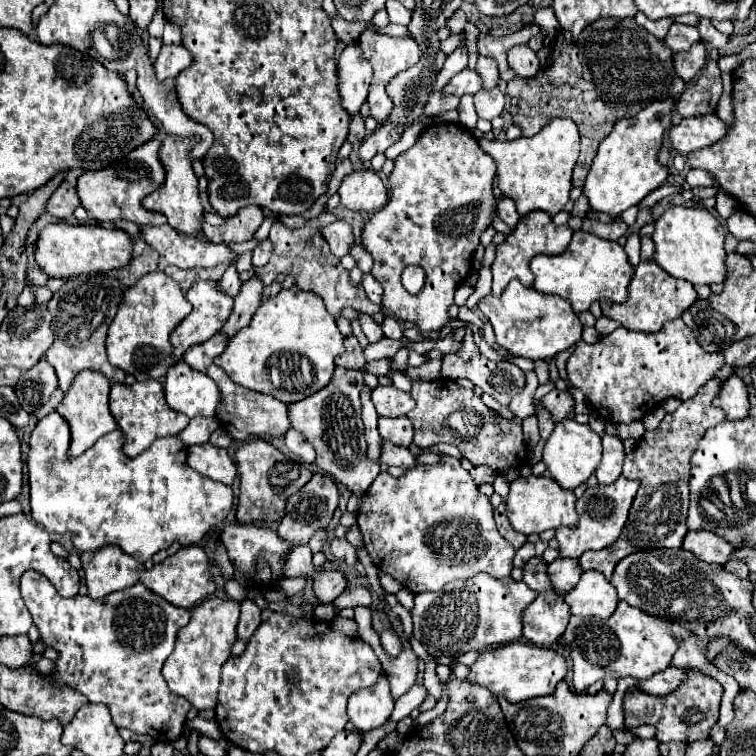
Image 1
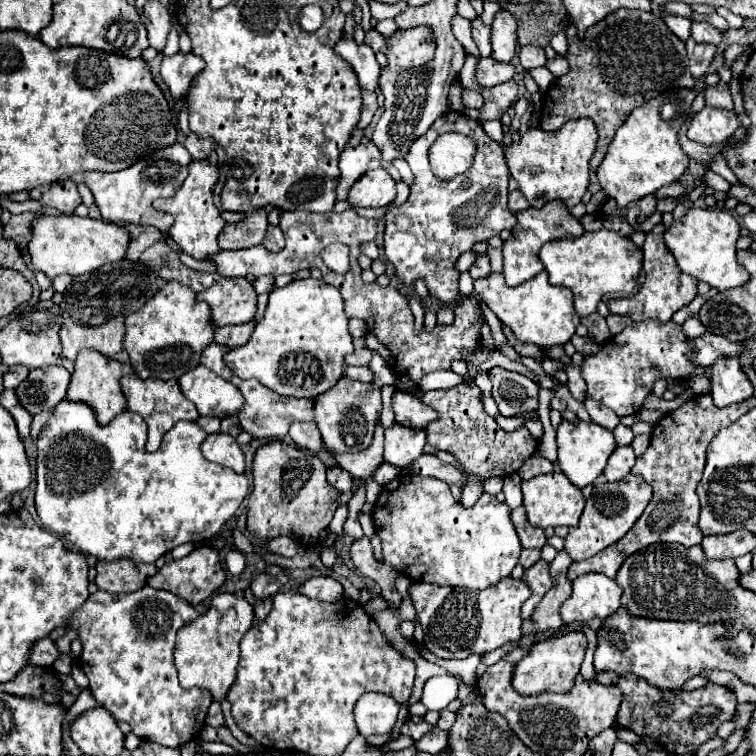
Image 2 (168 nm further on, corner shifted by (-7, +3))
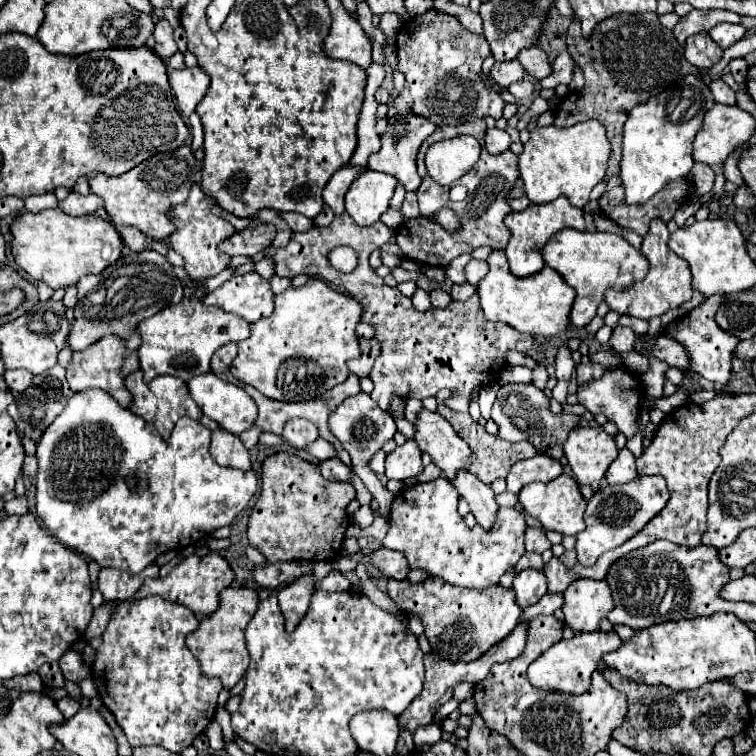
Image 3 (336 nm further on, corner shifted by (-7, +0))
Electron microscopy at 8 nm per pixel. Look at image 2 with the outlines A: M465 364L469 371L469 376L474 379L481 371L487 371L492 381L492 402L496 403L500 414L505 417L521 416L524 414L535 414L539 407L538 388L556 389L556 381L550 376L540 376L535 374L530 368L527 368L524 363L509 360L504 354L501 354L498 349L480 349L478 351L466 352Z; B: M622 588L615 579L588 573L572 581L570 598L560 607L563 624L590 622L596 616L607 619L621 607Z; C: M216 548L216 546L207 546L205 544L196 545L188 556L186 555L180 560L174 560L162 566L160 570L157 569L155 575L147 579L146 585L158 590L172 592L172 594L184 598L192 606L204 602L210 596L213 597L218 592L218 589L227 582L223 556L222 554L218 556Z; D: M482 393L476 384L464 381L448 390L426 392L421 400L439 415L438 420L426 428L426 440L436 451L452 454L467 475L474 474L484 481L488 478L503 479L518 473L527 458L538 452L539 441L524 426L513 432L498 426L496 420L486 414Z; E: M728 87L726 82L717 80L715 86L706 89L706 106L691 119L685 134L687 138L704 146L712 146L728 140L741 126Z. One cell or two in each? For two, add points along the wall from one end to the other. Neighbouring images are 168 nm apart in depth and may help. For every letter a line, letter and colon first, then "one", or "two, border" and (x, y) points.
A: two, border (487, 371), (496, 365), (509, 368), (527, 375), (533, 380), (535, 379), (539, 386)
B: one
C: one
D: one
E: two, border (706, 106), (720, 107), (733, 109)

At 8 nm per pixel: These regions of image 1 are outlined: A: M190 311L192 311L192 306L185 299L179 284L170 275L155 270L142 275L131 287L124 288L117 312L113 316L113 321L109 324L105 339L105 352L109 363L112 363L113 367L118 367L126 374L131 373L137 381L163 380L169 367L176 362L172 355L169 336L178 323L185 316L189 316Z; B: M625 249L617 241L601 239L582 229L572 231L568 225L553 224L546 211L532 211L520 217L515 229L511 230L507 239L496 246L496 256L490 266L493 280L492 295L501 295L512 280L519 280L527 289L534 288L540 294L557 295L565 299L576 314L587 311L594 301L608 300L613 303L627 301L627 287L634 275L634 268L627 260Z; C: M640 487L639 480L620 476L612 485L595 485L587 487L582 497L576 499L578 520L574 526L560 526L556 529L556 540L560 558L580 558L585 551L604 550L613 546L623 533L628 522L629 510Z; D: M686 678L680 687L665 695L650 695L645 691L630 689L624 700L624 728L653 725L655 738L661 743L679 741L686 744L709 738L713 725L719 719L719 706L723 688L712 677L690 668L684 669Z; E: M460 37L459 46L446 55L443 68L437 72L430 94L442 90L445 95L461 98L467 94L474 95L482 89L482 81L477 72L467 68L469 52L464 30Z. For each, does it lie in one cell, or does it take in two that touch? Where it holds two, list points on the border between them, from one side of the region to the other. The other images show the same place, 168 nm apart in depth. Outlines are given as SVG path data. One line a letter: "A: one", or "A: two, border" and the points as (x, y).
A: one
B: two, border (573, 231), (566, 249), (559, 254), (538, 253), (530, 259), (534, 287)
C: one
D: one
E: two, border (466, 68), (459, 71), (442, 89)

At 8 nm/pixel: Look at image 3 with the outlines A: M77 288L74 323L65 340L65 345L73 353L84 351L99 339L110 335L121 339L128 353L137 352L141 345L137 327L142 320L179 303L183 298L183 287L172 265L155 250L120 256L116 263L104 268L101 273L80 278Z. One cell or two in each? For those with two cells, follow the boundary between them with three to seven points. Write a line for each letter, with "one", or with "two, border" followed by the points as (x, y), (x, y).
A: one

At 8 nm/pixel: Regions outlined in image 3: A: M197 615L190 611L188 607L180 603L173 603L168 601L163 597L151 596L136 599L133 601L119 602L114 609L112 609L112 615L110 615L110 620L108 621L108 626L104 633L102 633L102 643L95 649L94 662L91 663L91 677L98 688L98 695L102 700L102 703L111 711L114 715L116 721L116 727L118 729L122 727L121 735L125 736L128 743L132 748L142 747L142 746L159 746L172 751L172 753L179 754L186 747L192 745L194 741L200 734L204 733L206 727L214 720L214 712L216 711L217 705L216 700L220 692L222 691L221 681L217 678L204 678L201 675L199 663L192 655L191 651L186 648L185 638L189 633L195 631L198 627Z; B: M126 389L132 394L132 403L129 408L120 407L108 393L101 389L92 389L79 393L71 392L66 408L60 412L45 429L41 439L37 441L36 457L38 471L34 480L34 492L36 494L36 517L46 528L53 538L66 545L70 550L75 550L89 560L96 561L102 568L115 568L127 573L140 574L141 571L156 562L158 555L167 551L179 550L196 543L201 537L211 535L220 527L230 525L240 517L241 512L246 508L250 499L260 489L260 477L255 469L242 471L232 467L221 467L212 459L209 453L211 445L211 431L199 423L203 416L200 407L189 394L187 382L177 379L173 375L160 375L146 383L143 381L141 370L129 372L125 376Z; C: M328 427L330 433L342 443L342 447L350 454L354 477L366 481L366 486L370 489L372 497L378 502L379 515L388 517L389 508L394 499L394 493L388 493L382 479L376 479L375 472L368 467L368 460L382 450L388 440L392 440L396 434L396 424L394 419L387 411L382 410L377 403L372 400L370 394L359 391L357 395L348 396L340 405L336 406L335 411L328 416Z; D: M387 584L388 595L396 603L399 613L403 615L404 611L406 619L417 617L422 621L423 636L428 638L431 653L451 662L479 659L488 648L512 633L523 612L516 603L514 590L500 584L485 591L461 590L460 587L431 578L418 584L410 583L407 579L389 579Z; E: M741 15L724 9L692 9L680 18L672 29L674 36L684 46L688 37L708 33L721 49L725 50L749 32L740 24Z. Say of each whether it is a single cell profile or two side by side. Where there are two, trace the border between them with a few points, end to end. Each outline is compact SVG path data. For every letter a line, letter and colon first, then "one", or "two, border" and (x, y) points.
A: one
B: two, border (129, 407), (147, 420), (164, 439), (169, 437), (173, 426), (182, 416), (198, 420)
C: one
D: one
E: two, border (739, 24), (722, 21), (715, 24), (707, 32)

